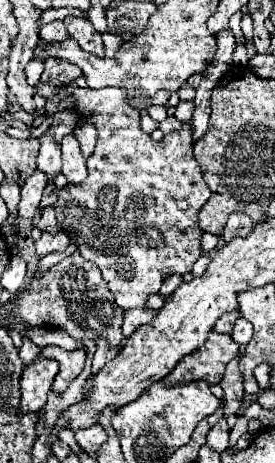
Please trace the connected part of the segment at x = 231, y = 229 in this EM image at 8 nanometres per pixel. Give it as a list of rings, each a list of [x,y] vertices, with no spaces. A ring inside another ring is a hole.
[[[231,213],[223,229],[223,239],[229,243],[233,237],[245,237],[253,231],[253,227],[255,227],[255,221],[245,213]]]

